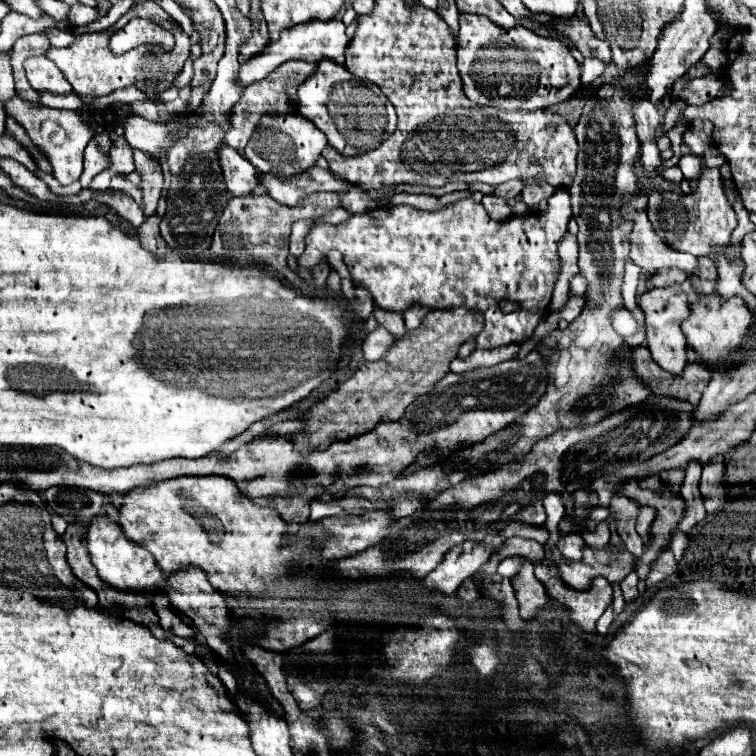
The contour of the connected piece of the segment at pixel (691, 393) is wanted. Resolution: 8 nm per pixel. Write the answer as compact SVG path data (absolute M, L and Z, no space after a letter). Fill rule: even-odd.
M646 346L632 348L630 360L632 360L636 378L640 378L642 384L650 392L654 392L658 396L672 396L672 398L688 400L692 404L700 402L700 396L712 376L710 368L706 368L706 364L702 364L698 360L688 362L686 368L682 370L682 376L674 376L674 374L658 368L658 364L652 360Z

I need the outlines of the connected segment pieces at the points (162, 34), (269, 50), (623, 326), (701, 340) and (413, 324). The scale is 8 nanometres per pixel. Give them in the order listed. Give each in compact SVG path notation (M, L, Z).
M132 18L110 38L110 48L114 54L124 54L138 46L150 46L152 50L170 52L174 48L174 36L152 20Z
M328 20L328 22L308 22L308 24L298 24L298 28L288 28L282 32L282 36L274 42L270 42L266 48L262 48L256 56L246 60L240 66L238 72L238 84L248 86L254 84L262 78L266 78L274 68L288 60L306 60L306 62L318 62L318 60L334 60L336 64L344 64L344 50L348 44L346 36L346 26L340 20Z
M624 310L614 312L614 316L610 316L610 320L612 320L612 324L614 324L614 328L616 328L616 332L618 332L620 336L632 336L632 334L638 332L636 320L632 318L632 314L628 314L628 312L624 312Z
M706 294L690 302L690 316L682 322L682 332L686 334L690 346L704 358L704 362L708 366L716 366L716 362L730 354L742 338L750 336L752 324L752 312L748 310L744 300L738 300L736 296L726 300L718 294Z
M414 306L406 311L403 315L405 328L412 330L412 328L418 328L424 316L429 312L429 309L423 306Z

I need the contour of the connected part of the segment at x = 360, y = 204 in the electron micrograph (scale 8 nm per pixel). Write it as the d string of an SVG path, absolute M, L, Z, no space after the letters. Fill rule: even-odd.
M352 188L340 194L340 206L344 206L344 210L348 210L350 214L362 214L362 212L370 212L378 208L378 200L370 198L362 188Z

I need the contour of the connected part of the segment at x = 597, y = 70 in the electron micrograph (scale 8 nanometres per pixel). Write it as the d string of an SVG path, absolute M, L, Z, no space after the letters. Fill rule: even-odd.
M586 58L586 60L584 60L584 66L582 66L582 82L584 82L586 86L594 84L594 82L602 76L604 68L606 68L606 66L604 66L598 58Z

